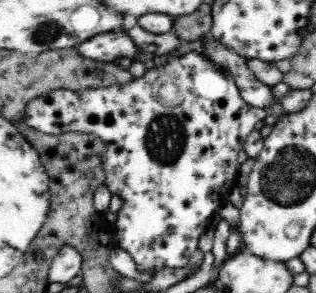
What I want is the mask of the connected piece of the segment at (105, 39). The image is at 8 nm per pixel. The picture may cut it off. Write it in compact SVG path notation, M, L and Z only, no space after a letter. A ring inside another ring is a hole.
M127 30L100 33L76 47L82 56L106 63L112 63L116 58L124 56L132 61L141 60L140 56L144 54L143 49L138 48L126 32Z

